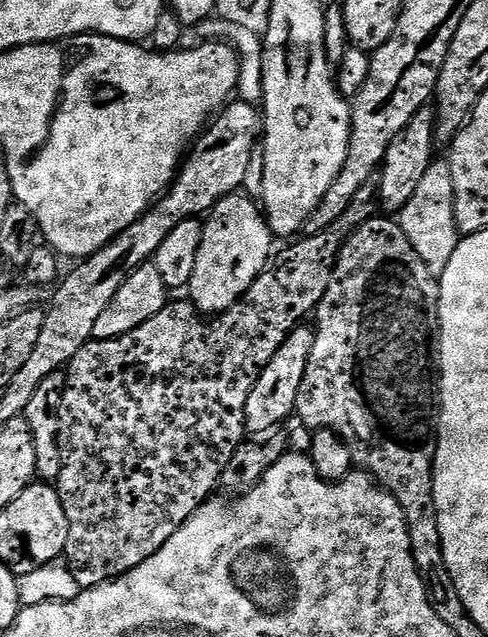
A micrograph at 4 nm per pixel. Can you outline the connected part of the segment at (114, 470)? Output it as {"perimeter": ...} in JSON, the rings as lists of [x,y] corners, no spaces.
{"perimeter":[[[372,179],[364,182],[364,186],[360,186],[360,190],[354,195],[352,202],[348,202],[348,210],[344,210],[344,214],[340,214],[340,218],[336,218],[336,222],[332,222],[332,226],[328,226],[323,232],[317,234],[303,235],[291,243],[295,243],[291,248],[284,249],[278,264],[276,260],[267,267],[266,271],[260,273],[256,282],[252,282],[249,290],[227,312],[219,312],[213,318],[207,318],[194,307],[189,299],[171,299],[164,306],[164,310],[160,310],[160,314],[148,318],[148,322],[144,322],[144,326],[140,326],[120,338],[112,338],[111,340],[91,338],[78,351],[76,358],[70,360],[66,372],[66,389],[62,395],[62,405],[60,406],[58,437],[60,438],[62,469],[60,470],[60,478],[56,481],[56,487],[60,494],[60,502],[64,506],[64,514],[68,518],[68,542],[64,556],[76,578],[79,589],[95,588],[106,584],[109,580],[115,580],[117,576],[128,574],[136,566],[140,566],[145,560],[152,558],[152,554],[156,554],[156,550],[160,550],[160,546],[164,546],[164,542],[168,542],[168,538],[172,538],[172,534],[176,534],[176,530],[180,530],[180,526],[184,526],[184,522],[188,522],[190,515],[215,495],[214,487],[216,489],[219,487],[228,462],[232,462],[234,451],[247,439],[246,403],[248,396],[252,394],[252,386],[256,386],[264,366],[268,366],[268,362],[272,362],[272,354],[276,354],[276,350],[280,350],[280,346],[284,346],[288,334],[292,334],[292,330],[299,327],[305,321],[302,319],[309,312],[311,315],[324,298],[324,294],[328,290],[328,282],[332,282],[332,270],[338,257],[338,251],[342,248],[342,243],[352,233],[358,232],[360,226],[364,226],[364,222],[373,220],[375,216],[379,215],[379,212],[378,181]]]}

